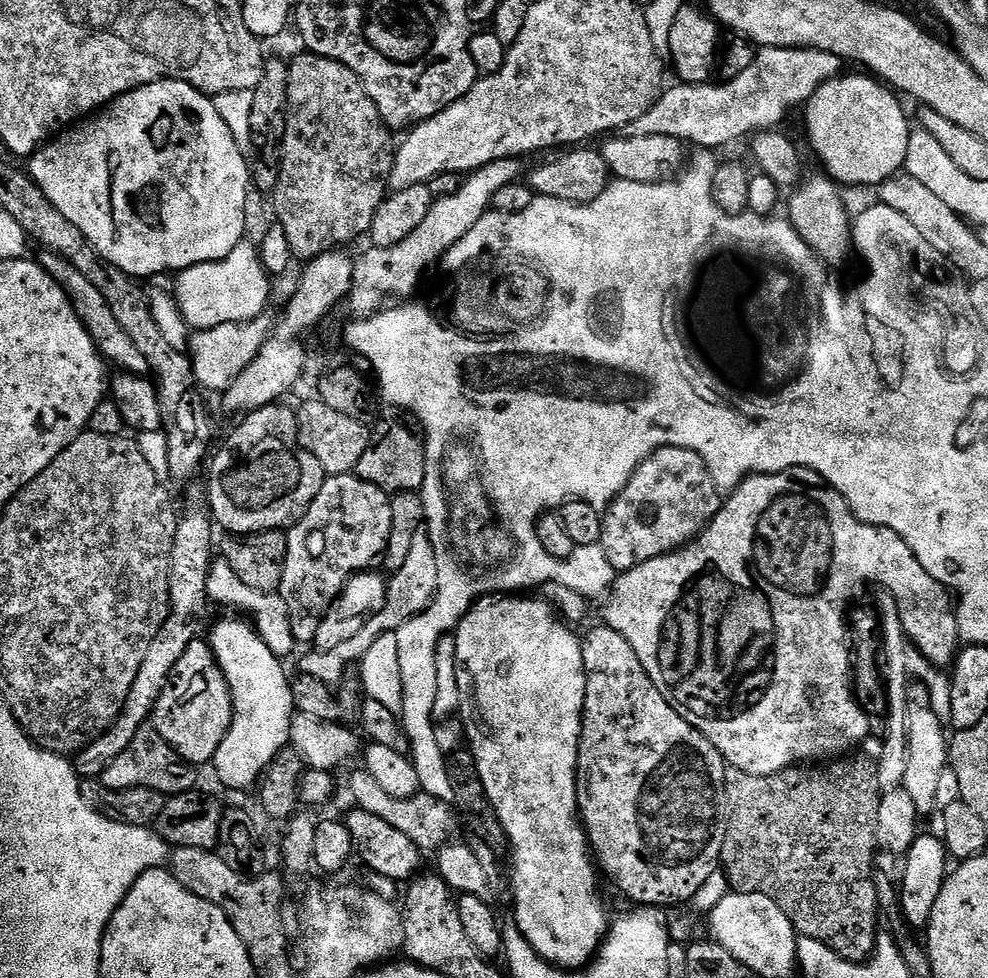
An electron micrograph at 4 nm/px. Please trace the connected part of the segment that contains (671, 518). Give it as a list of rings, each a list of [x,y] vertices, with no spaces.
[[[657,448],[634,470],[626,486],[603,513],[602,547],[610,558],[610,566],[614,566],[617,573],[629,572],[634,566],[642,566],[642,562],[650,562],[691,544],[718,514],[721,503],[722,494],[714,486],[714,478],[710,478],[710,470],[698,453],[685,448]]]

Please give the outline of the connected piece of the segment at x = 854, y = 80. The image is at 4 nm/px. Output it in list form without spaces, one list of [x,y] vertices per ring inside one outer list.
[[[844,74],[835,80],[826,82],[808,99],[807,105],[803,109],[803,112],[805,111],[804,124],[808,127],[808,140],[812,143],[812,148],[816,151],[816,156],[820,159],[821,166],[824,167],[821,169],[841,186],[847,186],[847,184],[873,184],[873,186],[879,186],[885,180],[897,175],[903,169],[904,163],[906,162],[906,148],[910,144],[910,138],[913,132],[913,129],[908,126],[908,116],[904,113],[903,106],[900,105],[901,97],[889,85],[881,82],[877,77],[871,74],[860,75],[864,76],[847,76],[847,74]]]

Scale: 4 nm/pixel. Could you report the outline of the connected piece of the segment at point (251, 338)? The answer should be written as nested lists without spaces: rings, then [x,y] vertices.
[[[268,314],[255,316],[253,320],[247,320],[244,324],[223,324],[213,328],[202,328],[191,333],[186,355],[192,362],[192,372],[196,376],[197,385],[205,393],[227,392],[234,378],[238,378],[242,370],[246,370],[246,366],[260,353],[262,346],[272,334],[274,320],[271,320],[270,316]]]

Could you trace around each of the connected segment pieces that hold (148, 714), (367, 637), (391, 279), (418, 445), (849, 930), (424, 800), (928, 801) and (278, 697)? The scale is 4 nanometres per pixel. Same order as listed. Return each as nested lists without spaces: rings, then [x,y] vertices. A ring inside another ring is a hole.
[[[207,507],[192,508],[181,515],[176,522],[176,533],[170,550],[170,606],[166,622],[162,622],[162,630],[150,642],[146,655],[142,658],[142,667],[138,670],[138,678],[134,678],[134,686],[130,686],[130,694],[126,694],[126,702],[118,714],[118,718],[102,735],[90,744],[84,745],[83,752],[75,757],[76,775],[81,778],[98,778],[134,742],[134,734],[142,730],[152,720],[152,712],[156,708],[158,698],[162,698],[162,690],[166,690],[166,682],[178,666],[178,658],[186,654],[190,642],[201,639],[200,627],[208,616],[210,599],[207,592],[207,578],[214,561],[212,554],[212,528],[214,521]]]
[[[422,530],[414,534],[411,549],[406,557],[406,563],[402,565],[402,570],[391,573],[387,581],[388,597],[382,610],[378,610],[378,614],[371,616],[362,626],[362,630],[354,634],[354,638],[346,638],[346,642],[341,642],[330,650],[308,650],[312,652],[306,653],[301,658],[299,671],[310,678],[318,678],[318,682],[326,682],[333,686],[339,685],[349,675],[348,667],[351,664],[352,667],[359,665],[370,646],[381,638],[382,634],[396,633],[407,620],[426,611],[428,605],[436,597],[438,586],[438,562],[434,562],[435,553],[427,531]]]
[[[519,159],[495,160],[484,168],[479,168],[477,172],[463,177],[464,185],[457,192],[452,192],[449,196],[433,199],[430,206],[430,214],[426,214],[426,219],[422,221],[422,226],[410,234],[410,238],[405,238],[398,242],[398,246],[389,248],[369,247],[368,253],[364,256],[364,272],[357,271],[354,276],[354,283],[350,291],[350,301],[357,308],[357,313],[371,314],[381,307],[380,300],[387,296],[411,297],[412,291],[416,288],[416,283],[420,280],[420,275],[428,267],[435,265],[444,253],[454,246],[492,208],[492,199],[502,186],[515,184],[521,179]]]
[[[388,406],[383,410],[384,413],[381,411],[375,417],[376,425],[371,425],[366,454],[358,458],[355,475],[389,494],[415,492],[424,485],[426,478],[424,429],[420,426],[420,419],[404,408]]]
[[[856,754],[819,766],[793,766],[769,776],[751,776],[729,767],[724,774],[728,829],[720,862],[731,891],[766,894],[766,898],[778,902],[801,937],[821,940],[847,960],[864,962],[876,951],[876,916],[881,915],[872,876],[872,855],[878,852],[876,835],[882,789],[876,760],[852,755]]]
[[[367,770],[359,771],[352,776],[352,796],[356,799],[355,807],[366,810],[370,814],[378,814],[378,818],[390,822],[394,830],[402,830],[402,834],[406,834],[406,838],[410,838],[410,842],[417,844],[421,850],[428,850],[428,848],[439,850],[453,839],[452,827],[455,826],[457,817],[454,815],[452,804],[428,796],[422,791],[410,798],[394,798],[393,795],[386,794],[386,790],[382,790],[382,786],[374,782],[374,778],[370,778]]]
[[[912,682],[908,685],[908,713],[906,714],[906,774],[902,787],[910,798],[914,798],[914,806],[918,806],[921,814],[936,812],[938,798],[938,782],[950,764],[950,736],[944,733],[945,721],[931,708],[931,698],[926,685]]]
[[[247,619],[220,620],[212,628],[210,643],[216,660],[232,695],[232,721],[222,746],[218,746],[211,767],[228,788],[252,788],[274,762],[279,752],[289,747],[292,738],[292,680],[284,673],[281,657],[271,652],[270,646]]]

